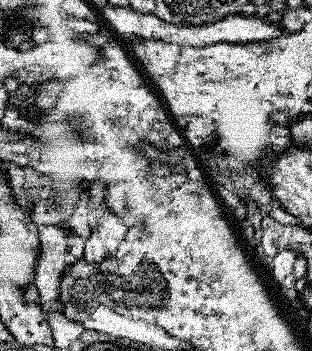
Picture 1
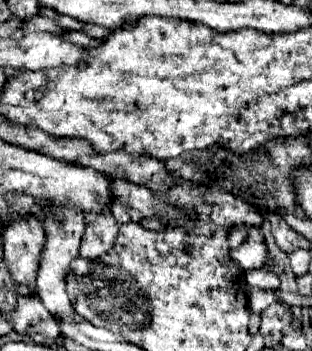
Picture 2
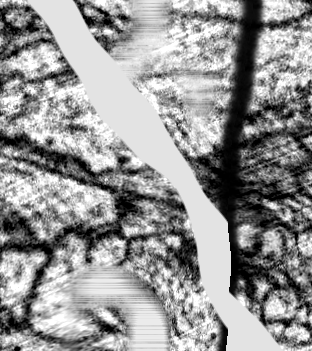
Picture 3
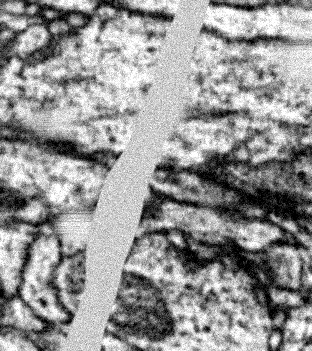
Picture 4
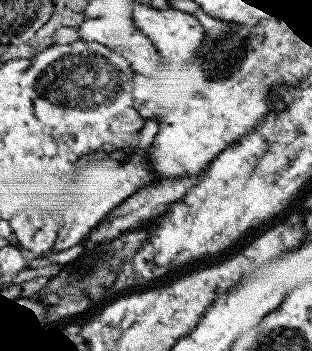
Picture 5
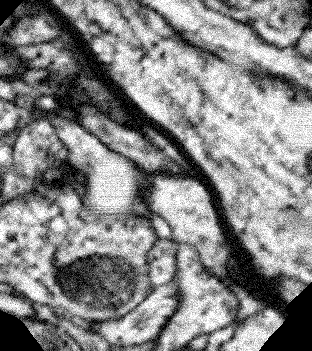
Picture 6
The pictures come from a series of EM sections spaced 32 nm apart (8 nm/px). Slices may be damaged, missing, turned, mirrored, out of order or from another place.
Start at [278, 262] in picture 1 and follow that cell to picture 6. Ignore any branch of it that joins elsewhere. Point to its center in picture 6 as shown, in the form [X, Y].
[6, 116]

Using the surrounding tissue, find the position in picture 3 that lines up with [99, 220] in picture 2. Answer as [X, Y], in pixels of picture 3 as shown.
[105, 232]

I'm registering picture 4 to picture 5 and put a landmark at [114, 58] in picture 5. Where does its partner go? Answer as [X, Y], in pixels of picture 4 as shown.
[67, 286]

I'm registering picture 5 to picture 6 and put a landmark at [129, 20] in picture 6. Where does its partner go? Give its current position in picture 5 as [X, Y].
[162, 326]

